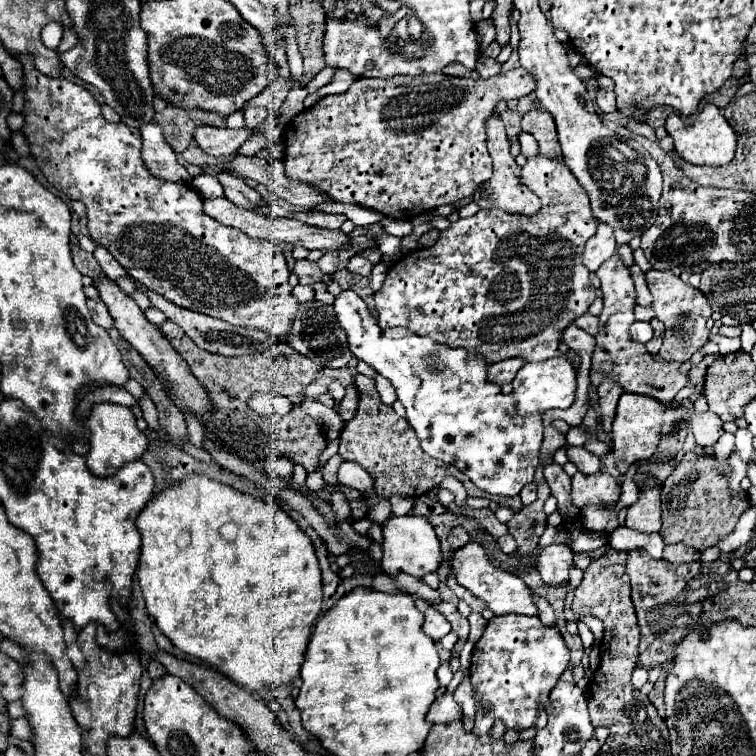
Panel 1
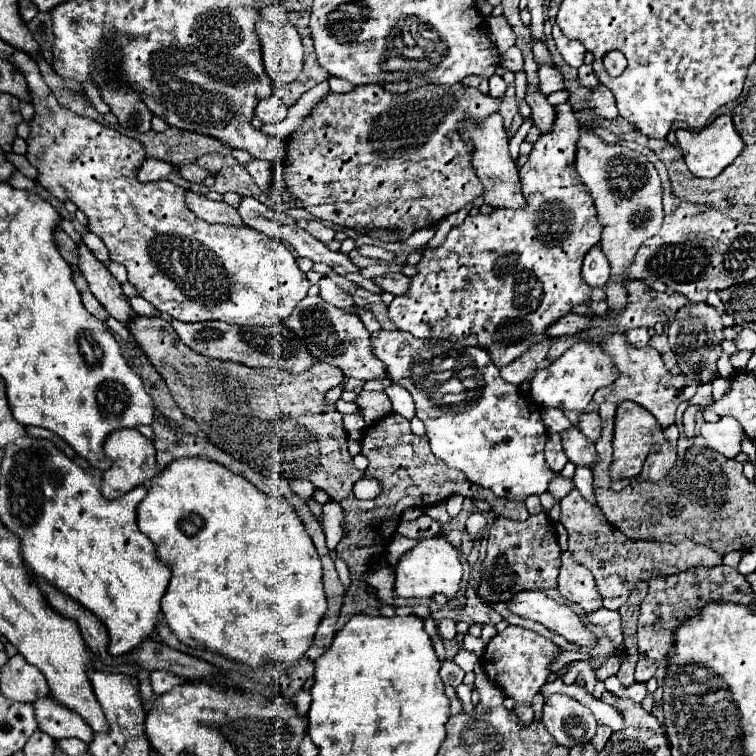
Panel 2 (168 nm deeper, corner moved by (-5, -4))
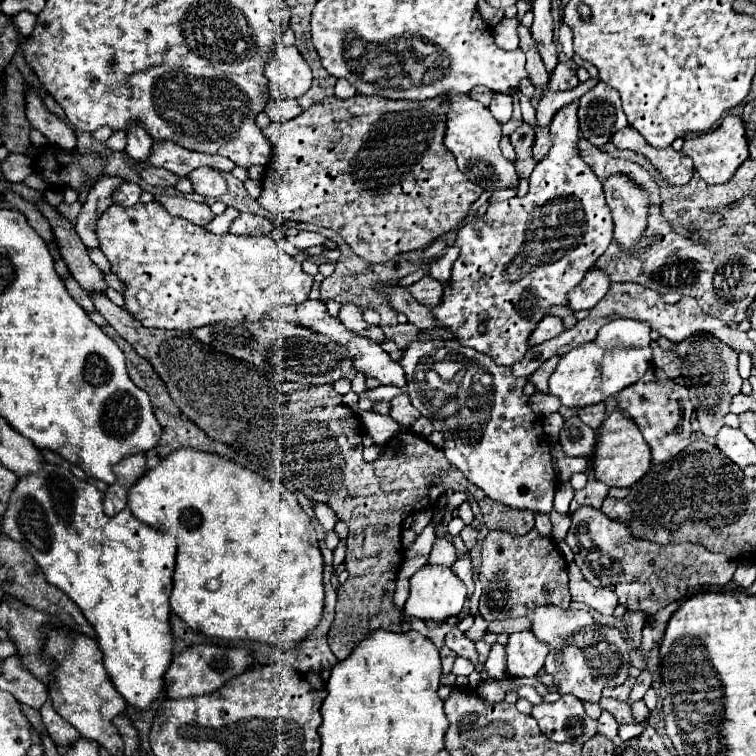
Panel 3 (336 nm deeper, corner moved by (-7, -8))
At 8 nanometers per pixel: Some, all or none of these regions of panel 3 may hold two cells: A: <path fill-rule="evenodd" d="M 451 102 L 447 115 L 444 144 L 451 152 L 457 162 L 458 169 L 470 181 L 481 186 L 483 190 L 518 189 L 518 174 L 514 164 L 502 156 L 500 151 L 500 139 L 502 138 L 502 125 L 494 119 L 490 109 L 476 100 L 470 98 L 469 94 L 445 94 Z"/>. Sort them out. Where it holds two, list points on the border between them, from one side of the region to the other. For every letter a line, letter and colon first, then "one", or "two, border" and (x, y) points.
A: one

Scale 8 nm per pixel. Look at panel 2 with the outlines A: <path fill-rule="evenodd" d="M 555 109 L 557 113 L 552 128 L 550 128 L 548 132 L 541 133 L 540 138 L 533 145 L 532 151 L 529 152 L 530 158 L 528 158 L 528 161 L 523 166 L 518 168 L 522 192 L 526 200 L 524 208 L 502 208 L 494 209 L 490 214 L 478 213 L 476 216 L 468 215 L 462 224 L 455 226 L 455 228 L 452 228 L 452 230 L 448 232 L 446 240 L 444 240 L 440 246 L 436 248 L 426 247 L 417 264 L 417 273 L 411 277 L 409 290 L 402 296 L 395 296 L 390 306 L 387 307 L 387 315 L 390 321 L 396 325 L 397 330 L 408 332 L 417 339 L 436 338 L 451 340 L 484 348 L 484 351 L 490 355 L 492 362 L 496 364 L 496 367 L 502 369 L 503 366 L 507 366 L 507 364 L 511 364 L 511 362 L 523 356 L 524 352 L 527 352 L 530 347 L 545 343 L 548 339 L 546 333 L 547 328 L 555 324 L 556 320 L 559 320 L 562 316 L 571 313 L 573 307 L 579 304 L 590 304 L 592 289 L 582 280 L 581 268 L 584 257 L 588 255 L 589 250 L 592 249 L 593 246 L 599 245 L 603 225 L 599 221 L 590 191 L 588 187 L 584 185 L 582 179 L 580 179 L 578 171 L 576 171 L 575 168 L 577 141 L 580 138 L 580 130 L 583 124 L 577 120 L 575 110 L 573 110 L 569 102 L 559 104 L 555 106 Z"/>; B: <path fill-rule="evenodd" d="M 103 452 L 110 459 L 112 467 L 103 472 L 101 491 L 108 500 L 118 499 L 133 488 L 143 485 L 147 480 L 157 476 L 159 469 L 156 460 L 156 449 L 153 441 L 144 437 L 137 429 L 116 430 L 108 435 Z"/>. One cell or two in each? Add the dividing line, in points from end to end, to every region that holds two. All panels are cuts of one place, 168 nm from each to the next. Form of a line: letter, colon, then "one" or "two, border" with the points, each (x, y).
A: one
B: one

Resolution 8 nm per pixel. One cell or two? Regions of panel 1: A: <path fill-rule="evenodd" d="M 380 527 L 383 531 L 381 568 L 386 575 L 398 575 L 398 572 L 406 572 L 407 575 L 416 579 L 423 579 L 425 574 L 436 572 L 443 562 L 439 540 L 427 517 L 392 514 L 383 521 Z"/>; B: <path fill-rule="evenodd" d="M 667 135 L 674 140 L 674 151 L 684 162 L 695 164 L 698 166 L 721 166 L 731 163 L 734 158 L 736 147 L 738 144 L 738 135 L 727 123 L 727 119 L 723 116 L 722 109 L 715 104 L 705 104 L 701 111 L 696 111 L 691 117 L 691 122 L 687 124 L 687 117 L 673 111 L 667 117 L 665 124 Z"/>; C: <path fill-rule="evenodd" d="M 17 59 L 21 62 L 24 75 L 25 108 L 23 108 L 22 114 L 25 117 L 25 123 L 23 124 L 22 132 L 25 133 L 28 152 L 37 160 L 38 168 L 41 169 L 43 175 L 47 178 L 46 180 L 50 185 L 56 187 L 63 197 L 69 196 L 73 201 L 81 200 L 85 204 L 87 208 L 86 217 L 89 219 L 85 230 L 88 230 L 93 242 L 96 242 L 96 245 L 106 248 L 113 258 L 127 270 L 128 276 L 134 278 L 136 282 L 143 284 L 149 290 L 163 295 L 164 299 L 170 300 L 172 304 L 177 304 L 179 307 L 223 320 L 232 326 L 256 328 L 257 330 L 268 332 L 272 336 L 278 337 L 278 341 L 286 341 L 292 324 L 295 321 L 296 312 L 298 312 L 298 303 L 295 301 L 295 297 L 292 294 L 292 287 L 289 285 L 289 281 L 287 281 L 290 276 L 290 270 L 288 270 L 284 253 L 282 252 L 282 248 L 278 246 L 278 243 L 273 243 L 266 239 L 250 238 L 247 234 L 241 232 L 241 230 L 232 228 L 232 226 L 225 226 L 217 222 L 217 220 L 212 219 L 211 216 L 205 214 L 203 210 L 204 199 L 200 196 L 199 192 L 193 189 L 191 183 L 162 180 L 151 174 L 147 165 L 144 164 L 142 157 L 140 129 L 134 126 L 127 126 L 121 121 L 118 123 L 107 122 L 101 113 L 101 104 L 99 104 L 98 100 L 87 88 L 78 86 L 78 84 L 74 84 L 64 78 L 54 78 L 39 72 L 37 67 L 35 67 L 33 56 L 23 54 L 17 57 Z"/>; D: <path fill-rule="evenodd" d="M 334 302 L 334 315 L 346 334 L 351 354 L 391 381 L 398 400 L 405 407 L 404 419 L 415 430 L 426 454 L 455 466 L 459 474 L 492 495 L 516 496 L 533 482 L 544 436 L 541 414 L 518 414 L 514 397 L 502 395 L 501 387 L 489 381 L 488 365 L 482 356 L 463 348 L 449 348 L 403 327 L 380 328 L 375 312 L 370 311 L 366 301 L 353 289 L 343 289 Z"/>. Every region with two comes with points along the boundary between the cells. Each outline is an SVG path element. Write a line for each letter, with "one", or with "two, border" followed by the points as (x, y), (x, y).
A: one
B: one
C: one
D: one

